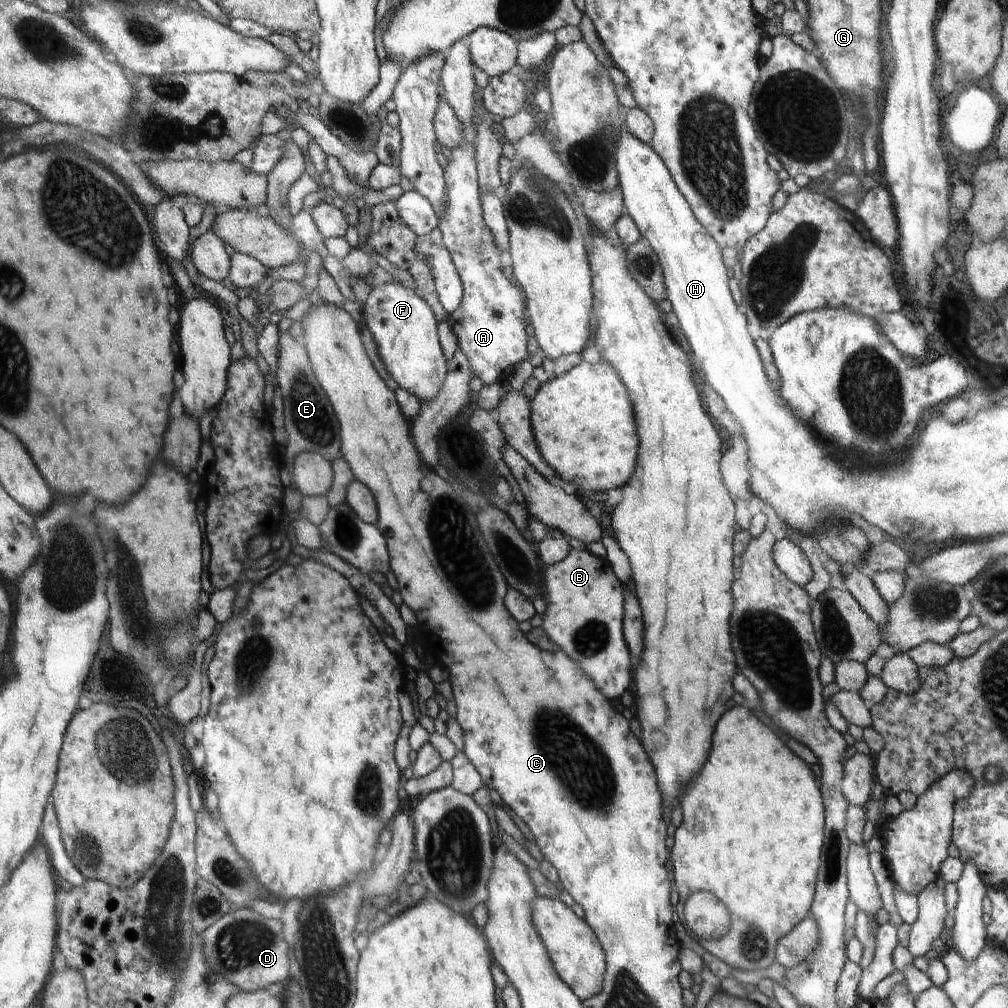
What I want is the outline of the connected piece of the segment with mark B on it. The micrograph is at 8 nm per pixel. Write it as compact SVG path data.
M586 548L570 549L570 554L546 567L547 603L542 618L546 636L562 649L584 672L596 688L610 700L620 698L630 686L630 650L622 632L622 584L610 568L606 557L594 556Z

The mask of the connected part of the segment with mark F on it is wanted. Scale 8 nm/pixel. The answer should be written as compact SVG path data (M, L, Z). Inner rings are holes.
M399 281L373 286L362 305L364 325L372 333L391 378L420 402L434 400L445 382L446 366L438 344L433 308L412 288Z

